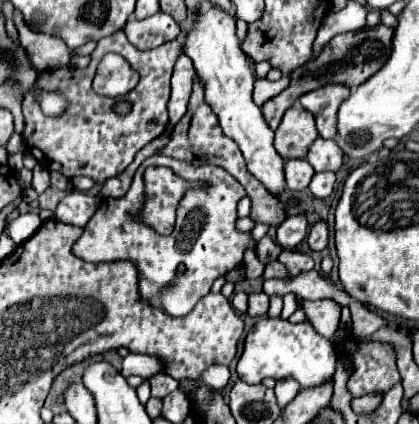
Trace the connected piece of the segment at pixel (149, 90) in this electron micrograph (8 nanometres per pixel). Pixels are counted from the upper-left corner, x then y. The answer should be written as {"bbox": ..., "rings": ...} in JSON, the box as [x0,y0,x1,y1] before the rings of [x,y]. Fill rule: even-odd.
{"bbox":[23,32,181,184],"rings":[[[115,32],[113,36],[101,38],[93,56],[91,64],[83,70],[75,68],[57,68],[43,72],[39,78],[39,86],[47,90],[59,90],[67,96],[71,102],[69,112],[59,118],[45,118],[41,108],[37,108],[33,92],[29,92],[23,100],[23,114],[25,114],[25,132],[23,140],[29,148],[29,152],[37,158],[37,162],[43,162],[49,170],[59,170],[61,174],[75,178],[75,176],[89,176],[97,184],[103,184],[107,178],[121,174],[135,158],[135,154],[149,144],[151,140],[159,138],[163,130],[169,124],[167,114],[167,90],[171,90],[171,76],[175,60],[181,52],[181,42],[173,40],[169,44],[161,44],[153,50],[139,52],[133,44],[129,44],[127,36],[123,32]],[[115,52],[121,54],[141,76],[139,84],[123,96],[125,100],[133,102],[133,110],[127,116],[119,116],[113,112],[113,104],[117,98],[101,98],[95,100],[95,92],[91,88],[95,68],[99,60],[107,54]],[[59,166],[59,168],[53,168]]]}

